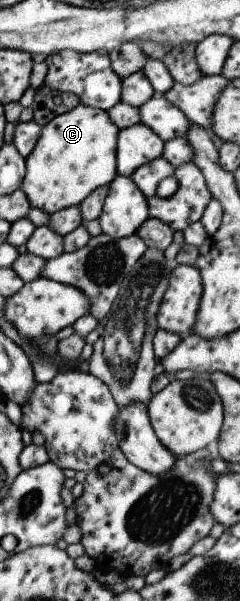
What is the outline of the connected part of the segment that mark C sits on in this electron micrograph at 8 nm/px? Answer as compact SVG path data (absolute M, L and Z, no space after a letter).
M78 103L72 110L52 117L41 127L41 133L25 158L25 173L20 188L29 205L51 215L64 207L79 205L94 189L108 185L117 175L115 171L117 134L119 128L109 119L106 111Z

